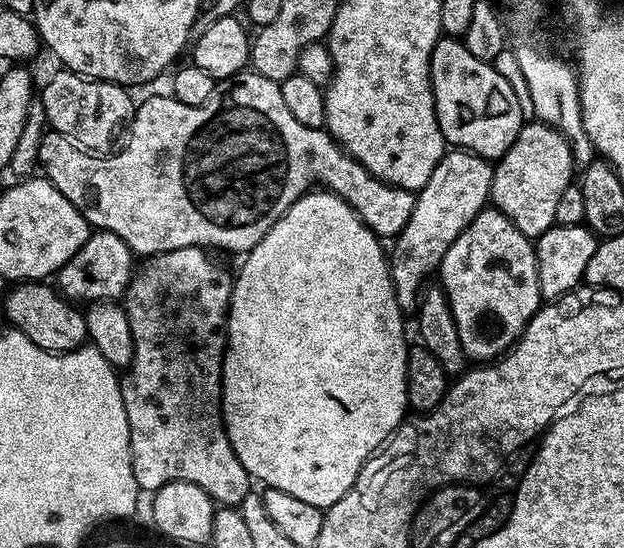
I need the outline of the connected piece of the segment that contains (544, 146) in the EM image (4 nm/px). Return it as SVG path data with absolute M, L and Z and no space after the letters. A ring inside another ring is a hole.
M526 122L516 142L494 164L489 203L504 213L520 234L536 238L554 227L560 194L568 190L575 176L576 168L561 134L547 124Z

